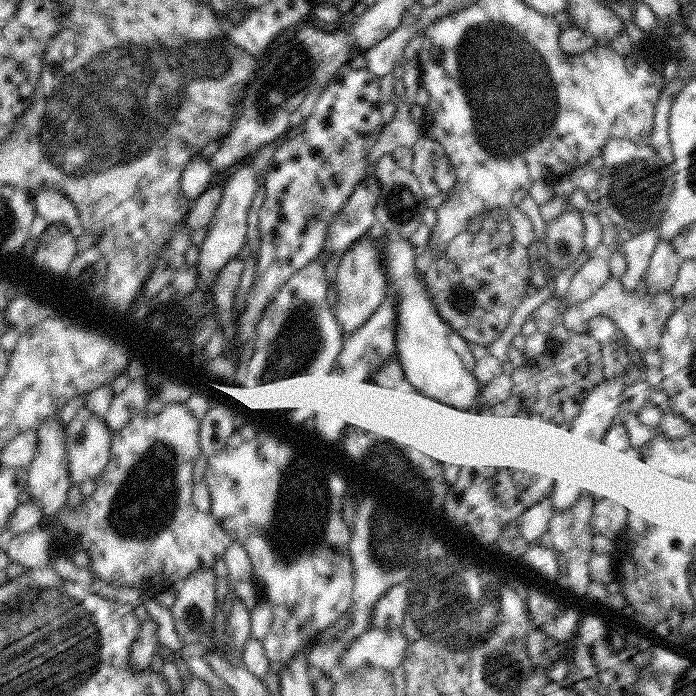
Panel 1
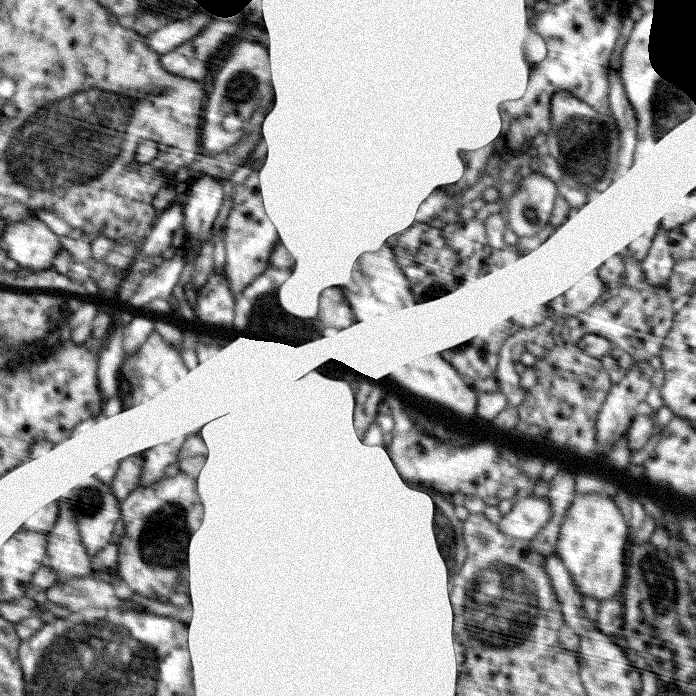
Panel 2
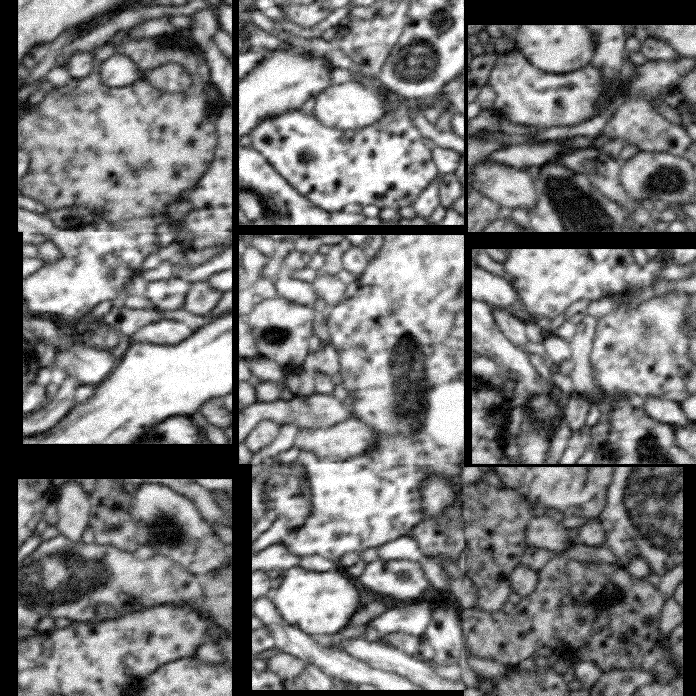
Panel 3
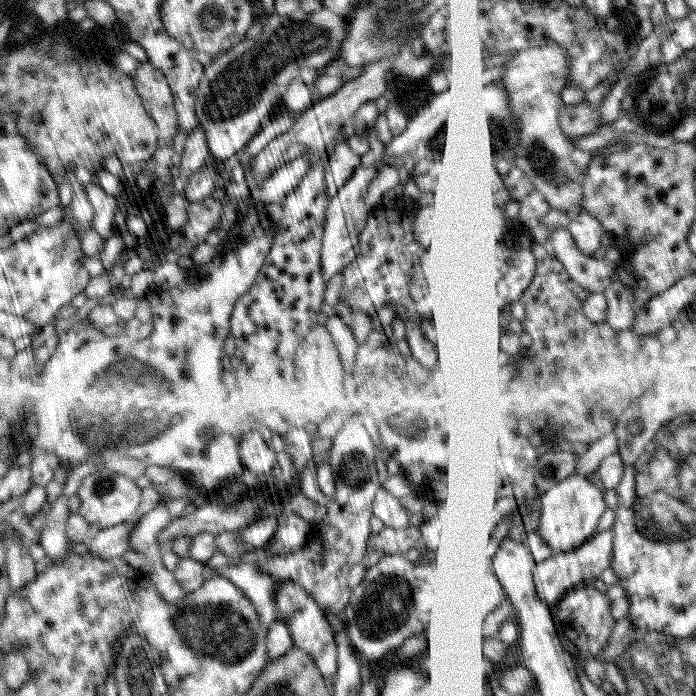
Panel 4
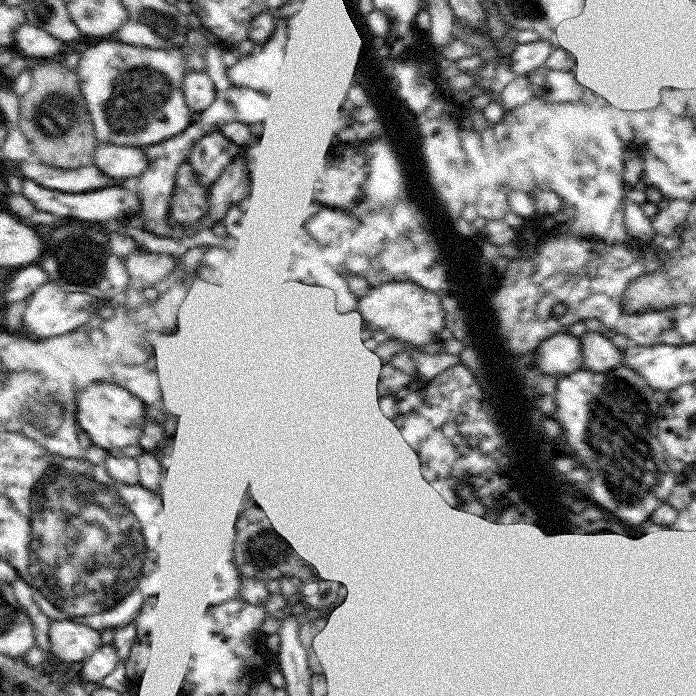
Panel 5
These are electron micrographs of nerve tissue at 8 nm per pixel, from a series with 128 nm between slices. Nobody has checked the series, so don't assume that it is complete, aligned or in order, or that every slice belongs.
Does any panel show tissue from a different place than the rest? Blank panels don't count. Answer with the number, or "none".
none

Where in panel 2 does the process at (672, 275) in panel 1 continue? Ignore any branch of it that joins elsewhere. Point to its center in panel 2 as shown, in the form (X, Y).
(658, 266)

